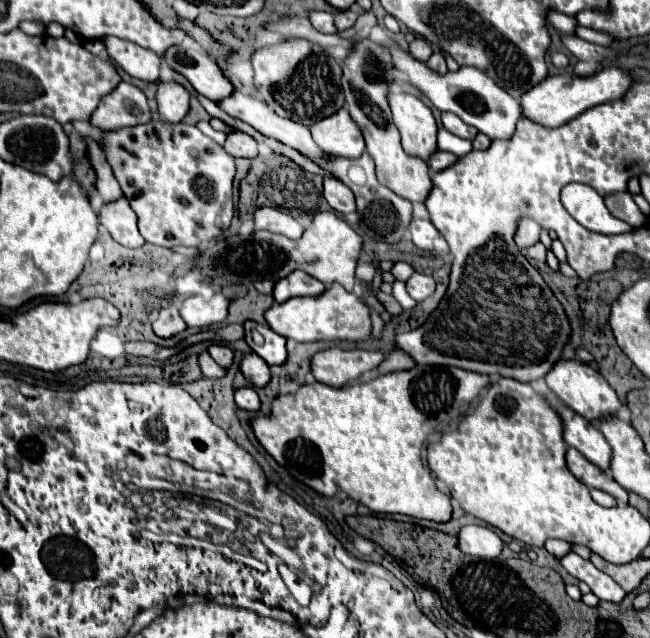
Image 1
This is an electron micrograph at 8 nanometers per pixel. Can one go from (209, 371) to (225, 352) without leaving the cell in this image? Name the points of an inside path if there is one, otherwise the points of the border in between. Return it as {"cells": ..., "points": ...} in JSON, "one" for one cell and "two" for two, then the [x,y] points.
{"cells":"two","points":[[207,352],[210,352],[212,359],[214,359],[214,361],[216,361],[216,363],[218,363],[220,367],[227,369]]}

